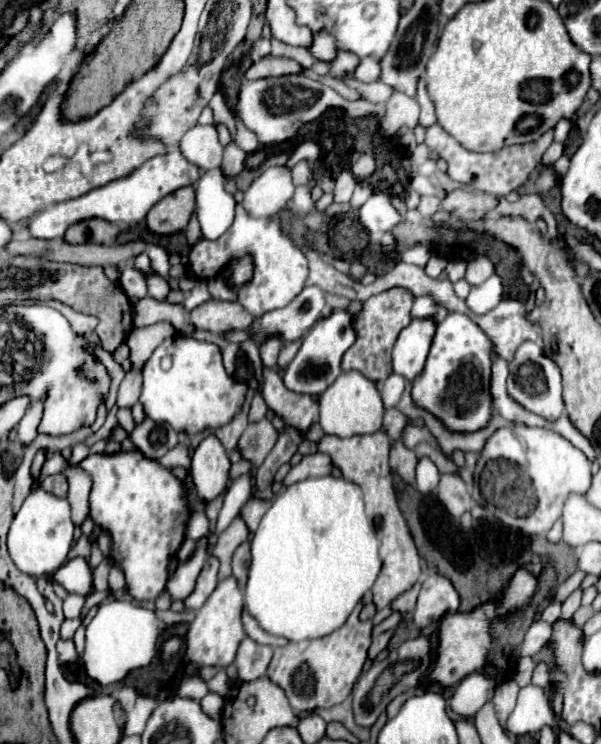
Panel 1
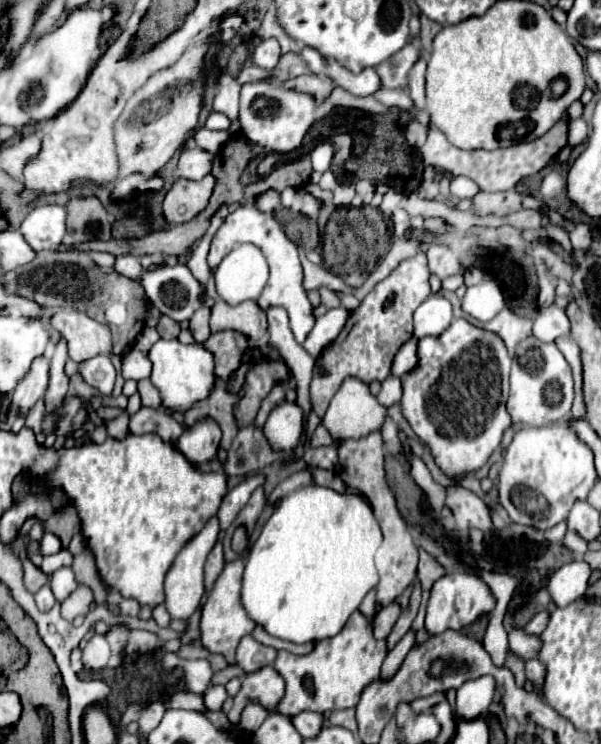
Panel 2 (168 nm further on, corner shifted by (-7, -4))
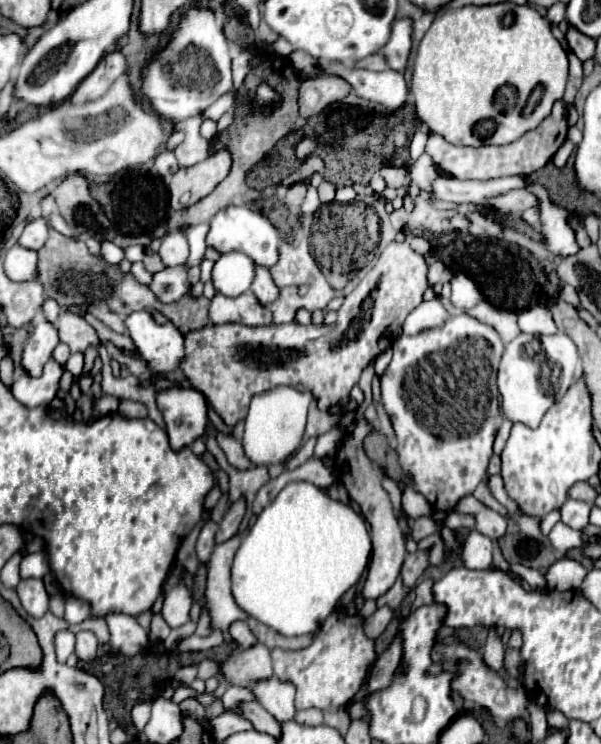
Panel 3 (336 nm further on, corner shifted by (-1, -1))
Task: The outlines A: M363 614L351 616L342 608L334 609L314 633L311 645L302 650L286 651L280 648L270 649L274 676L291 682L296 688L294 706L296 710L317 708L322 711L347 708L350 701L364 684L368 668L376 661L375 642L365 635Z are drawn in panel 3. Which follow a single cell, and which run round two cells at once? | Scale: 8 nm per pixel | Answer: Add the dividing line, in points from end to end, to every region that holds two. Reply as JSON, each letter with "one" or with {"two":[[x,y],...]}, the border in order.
{"A":"one"}

